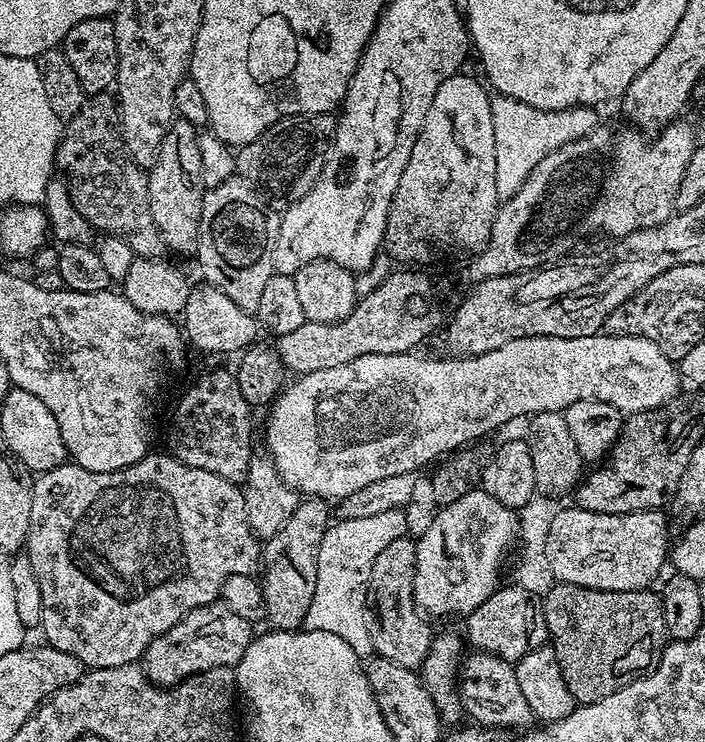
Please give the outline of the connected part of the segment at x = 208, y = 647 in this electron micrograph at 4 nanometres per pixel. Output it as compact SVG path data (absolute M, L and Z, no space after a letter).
M222 602L207 604L187 612L177 624L170 626L158 638L148 644L142 655L142 667L153 684L171 686L189 680L199 672L205 672L218 666L227 668L235 666L242 654L246 654L246 646L254 638L253 621L238 618L234 610L230 610Z

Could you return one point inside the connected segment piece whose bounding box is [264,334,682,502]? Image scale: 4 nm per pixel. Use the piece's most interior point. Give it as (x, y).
(331, 432)

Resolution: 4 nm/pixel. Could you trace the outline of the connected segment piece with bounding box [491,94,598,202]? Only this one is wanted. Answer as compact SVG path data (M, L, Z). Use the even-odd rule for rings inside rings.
M499 94L493 95L491 102L494 122L494 186L496 199L500 202L514 198L514 194L518 194L522 182L526 182L526 178L534 170L534 166L542 162L542 158L590 134L598 126L597 109L592 106L547 112Z

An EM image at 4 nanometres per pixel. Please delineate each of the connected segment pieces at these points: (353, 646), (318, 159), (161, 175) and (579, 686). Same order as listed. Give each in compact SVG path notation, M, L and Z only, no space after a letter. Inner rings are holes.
M399 508L382 510L382 514L373 514L371 518L354 518L345 520L343 518L329 523L326 534L318 546L318 578L316 579L316 589L314 598L306 610L306 618L303 627L307 630L326 630L326 634L338 634L342 642L350 645L350 650L361 658L368 658L373 655L372 629L370 627L370 581L372 578L372 567L374 558L390 546L399 536L405 535L409 530L408 520L405 513Z
M332 112L313 116L287 116L274 122L254 142L239 145L236 152L236 171L239 179L256 189L268 204L283 210L302 198L320 179L328 149L336 134L337 117Z
M173 119L156 151L156 158L147 169L149 214L159 239L172 252L195 253L200 237L205 187L202 182L202 158L198 155L201 133L197 125Z
M559 582L553 583L551 586L553 588L548 593L545 591L542 596L544 613L546 614L546 622L548 623L550 647L556 651L556 657L562 670L562 678L566 682L570 694L577 702L580 704L598 702L603 696L608 696L612 692L617 692L622 686L639 680L641 676L651 672L660 663L664 649L670 643L670 637L666 630L666 618L662 614L662 602L660 601L660 596L655 591L646 588L642 590L622 590L621 592L615 592L614 590L590 590L586 586L574 586L573 584L562 584Z

